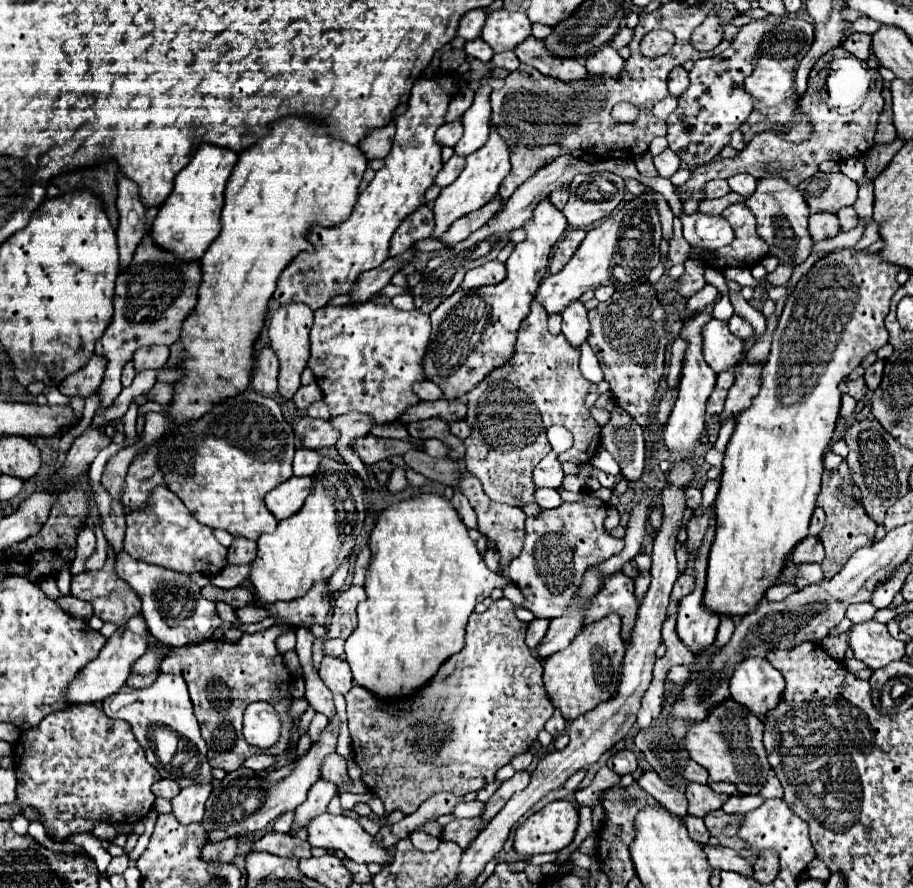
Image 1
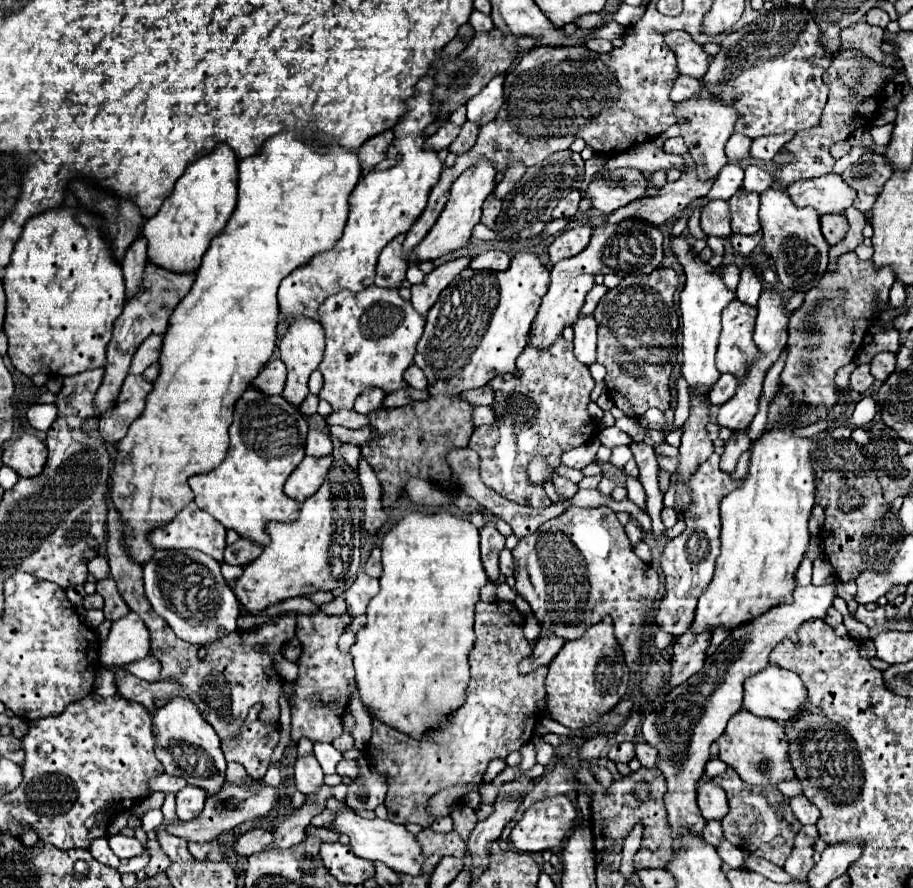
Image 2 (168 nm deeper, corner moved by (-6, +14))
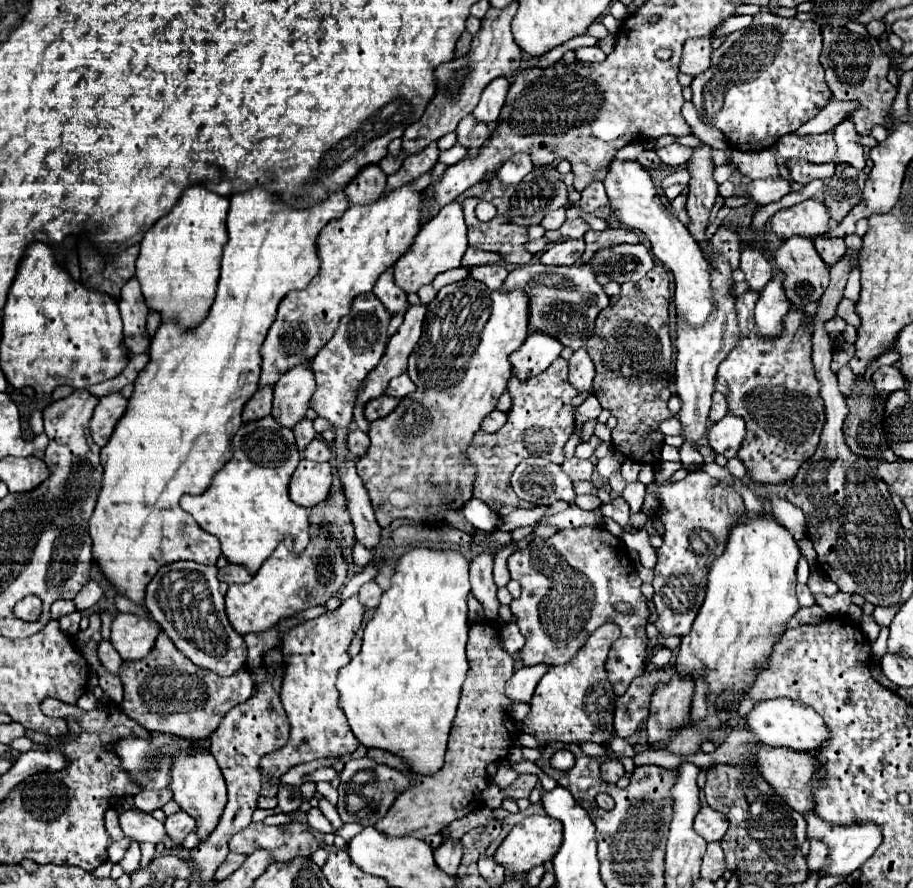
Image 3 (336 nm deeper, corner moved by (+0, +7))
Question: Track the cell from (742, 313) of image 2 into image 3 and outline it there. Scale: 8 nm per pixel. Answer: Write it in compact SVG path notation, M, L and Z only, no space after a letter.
M757 291L737 297L735 307L743 339L719 365L715 391L725 395L729 413L745 421L747 435L737 457L743 461L747 475L751 481L777 485L793 479L801 463L817 449L825 425L825 407L811 363L811 331L805 327L805 313L801 309L789 309L781 339L777 343L765 343L753 331L753 307L757 299Z

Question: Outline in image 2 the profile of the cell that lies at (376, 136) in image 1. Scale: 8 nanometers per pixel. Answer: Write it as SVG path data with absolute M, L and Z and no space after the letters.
M385 130L373 138L369 138L361 148L359 148L359 160L361 160L361 168L363 174L367 174L375 164L379 164L385 154L387 148L393 144L393 130Z

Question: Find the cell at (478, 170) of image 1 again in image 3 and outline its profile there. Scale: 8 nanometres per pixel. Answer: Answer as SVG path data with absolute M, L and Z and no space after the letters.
M451 201L437 213L437 217L433 217L421 227L411 251L405 253L395 263L393 277L395 277L397 287L401 287L407 295L417 293L419 287L429 285L435 279L435 275L461 267L461 257L465 249L467 249L467 225L463 219L463 205L457 201Z

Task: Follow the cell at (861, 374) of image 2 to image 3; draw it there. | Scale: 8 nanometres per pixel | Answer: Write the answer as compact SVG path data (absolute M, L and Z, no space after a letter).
M841 367L841 369L837 371L837 379L839 379L839 389L841 389L841 393L847 395L847 393L851 391L851 383L855 381L855 379L853 379L853 371L851 371L849 367Z

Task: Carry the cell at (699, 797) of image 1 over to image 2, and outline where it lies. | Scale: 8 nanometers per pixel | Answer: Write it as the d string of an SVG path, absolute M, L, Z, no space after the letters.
M703 778L697 788L697 804L705 820L721 820L727 814L727 798L723 788L711 778Z

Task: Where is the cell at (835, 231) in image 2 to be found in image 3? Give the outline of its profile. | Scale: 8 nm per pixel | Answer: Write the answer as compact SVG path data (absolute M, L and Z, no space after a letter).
M815 239L815 249L819 253L819 257L831 267L831 263L837 263L837 259L841 259L841 255L845 255L847 247L843 239Z

